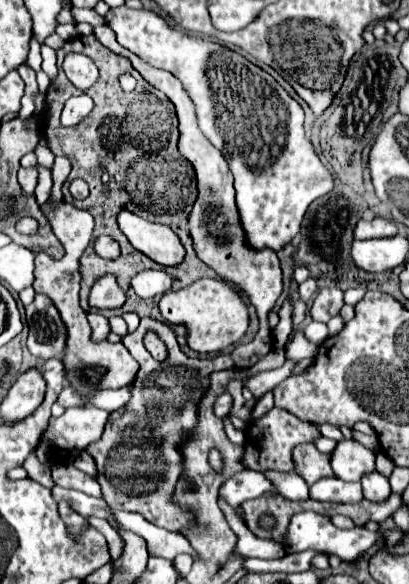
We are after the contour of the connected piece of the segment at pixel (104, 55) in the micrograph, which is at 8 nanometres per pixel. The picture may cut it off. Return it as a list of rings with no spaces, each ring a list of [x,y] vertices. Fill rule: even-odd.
[[[81,36],[67,40],[61,50],[57,50],[59,56],[65,56],[69,52],[79,52],[87,54],[93,62],[97,62],[97,68],[101,72],[97,84],[87,90],[87,94],[95,100],[93,112],[75,128],[63,128],[59,122],[63,104],[69,96],[83,94],[79,88],[75,88],[65,74],[59,68],[57,78],[51,80],[51,86],[47,88],[45,94],[45,110],[43,110],[43,136],[49,146],[49,150],[55,156],[67,156],[71,160],[71,174],[69,182],[65,182],[65,190],[75,178],[81,178],[89,184],[89,198],[83,202],[73,202],[77,208],[87,210],[95,218],[95,234],[107,234],[115,238],[121,244],[121,256],[117,260],[101,260],[93,248],[87,248],[83,258],[81,258],[81,306],[91,310],[87,304],[89,290],[97,278],[103,274],[111,272],[117,276],[119,286],[127,294],[127,304],[119,310],[109,310],[109,316],[121,316],[123,312],[135,312],[141,316],[141,298],[131,292],[129,280],[135,276],[135,270],[131,268],[135,262],[135,248],[129,244],[125,234],[121,234],[117,226],[117,212],[121,206],[127,206],[131,212],[151,220],[151,222],[161,222],[169,228],[173,228],[185,250],[187,250],[187,262],[201,262],[193,250],[193,240],[187,232],[187,216],[191,214],[191,208],[197,200],[197,180],[195,180],[195,170],[191,164],[179,154],[177,150],[177,140],[179,140],[179,122],[175,114],[175,106],[171,100],[145,82],[129,64],[127,58],[111,52],[95,36]],[[129,72],[137,78],[137,88],[133,94],[125,94],[119,84],[119,74]],[[111,172],[111,184],[109,190],[103,190],[101,186],[101,174]]]

